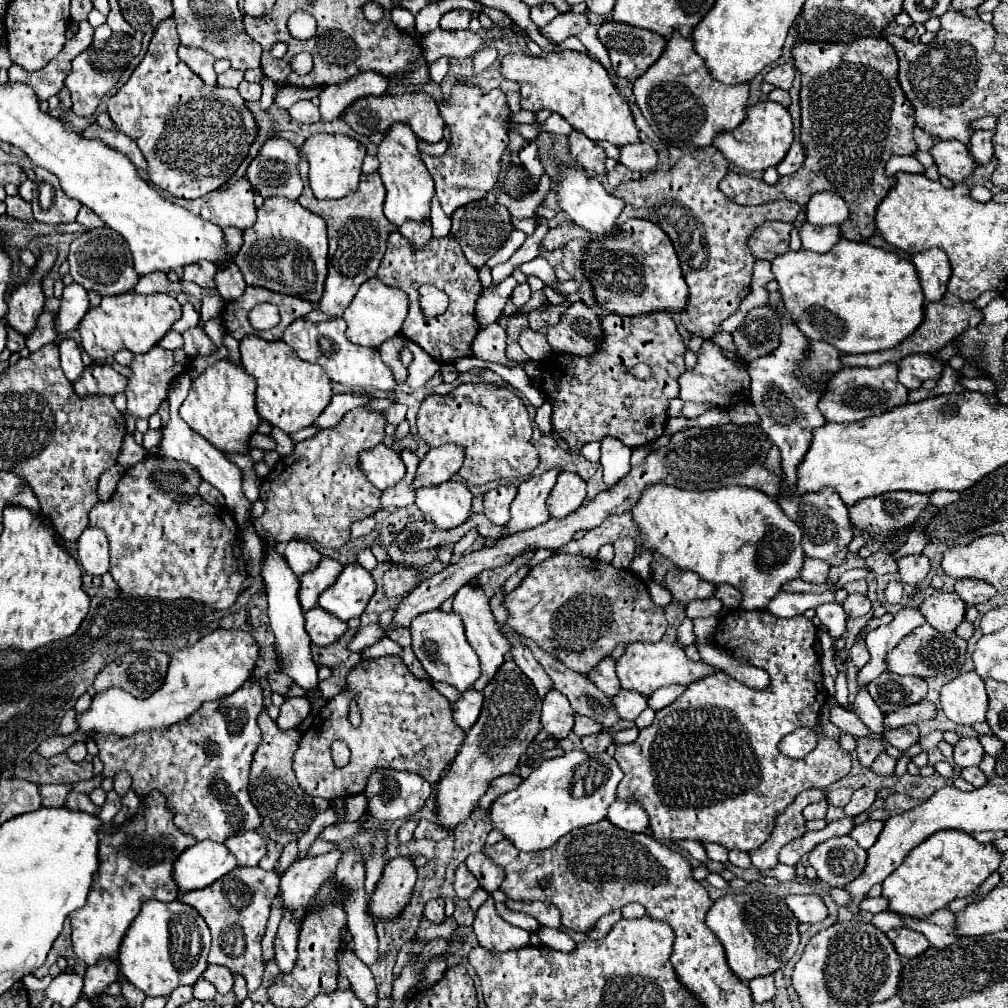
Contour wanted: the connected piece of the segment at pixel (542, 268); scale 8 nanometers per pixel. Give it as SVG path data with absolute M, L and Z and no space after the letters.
M536 257L536 259L532 259L532 261L528 261L528 263L522 263L520 265L520 271L524 273L524 275L536 275L536 277L540 277L546 285L552 285L552 287L558 287L558 277L556 277L556 273L554 273L554 267L544 259L544 257Z

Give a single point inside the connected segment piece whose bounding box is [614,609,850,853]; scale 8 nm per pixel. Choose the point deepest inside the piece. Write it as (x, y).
(708, 768)

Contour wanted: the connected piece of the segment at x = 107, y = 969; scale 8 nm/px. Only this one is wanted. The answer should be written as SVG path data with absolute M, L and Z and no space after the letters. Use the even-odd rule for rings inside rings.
M100 961L86 969L84 975L84 989L82 993L92 999L96 995L102 995L108 985L118 981L118 963L116 961Z

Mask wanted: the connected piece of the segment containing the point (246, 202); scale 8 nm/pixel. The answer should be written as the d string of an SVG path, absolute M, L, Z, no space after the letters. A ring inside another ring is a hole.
M246 177L238 179L236 183L228 185L226 189L216 191L204 205L202 205L202 219L216 223L218 227L238 227L246 229L256 221L256 207L254 207L254 193Z

